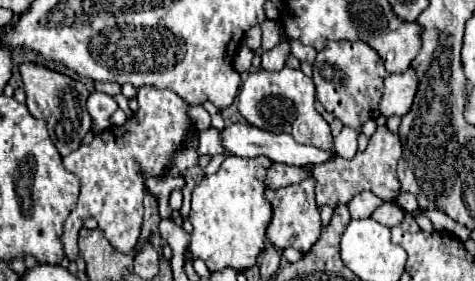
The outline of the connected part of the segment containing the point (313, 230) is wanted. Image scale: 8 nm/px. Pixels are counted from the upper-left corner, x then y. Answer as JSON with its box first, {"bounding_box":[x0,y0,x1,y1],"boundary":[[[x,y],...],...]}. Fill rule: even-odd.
{"bounding_box":[264,177,322,253],"boundary":[[[308,177],[300,183],[294,183],[294,185],[282,187],[282,189],[266,189],[264,197],[272,203],[272,209],[274,209],[274,217],[272,217],[272,223],[268,225],[266,237],[276,249],[282,251],[286,247],[294,247],[294,249],[306,253],[318,241],[318,237],[322,233],[322,225],[320,225],[320,213],[318,213],[316,201],[314,201],[314,183],[316,181],[312,181],[312,177]]]}

